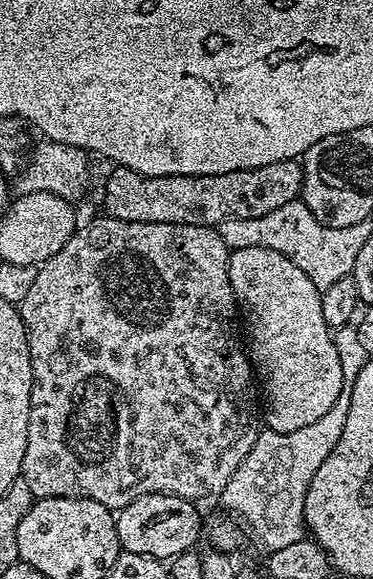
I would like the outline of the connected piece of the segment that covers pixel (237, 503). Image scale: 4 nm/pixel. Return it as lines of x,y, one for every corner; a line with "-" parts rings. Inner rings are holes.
343,387
340,399
332,403
332,411
316,419
316,423
308,423
308,427
300,427
300,431
287,433
263,428
244,463
236,467
232,479
228,479
222,488
221,508
241,518
249,532
258,536
263,550
289,547
307,536
304,495
308,495
308,483
312,483
312,475
316,475
320,463
332,455
336,439
340,439
340,431
344,431
344,423
348,423
349,406
350,390

